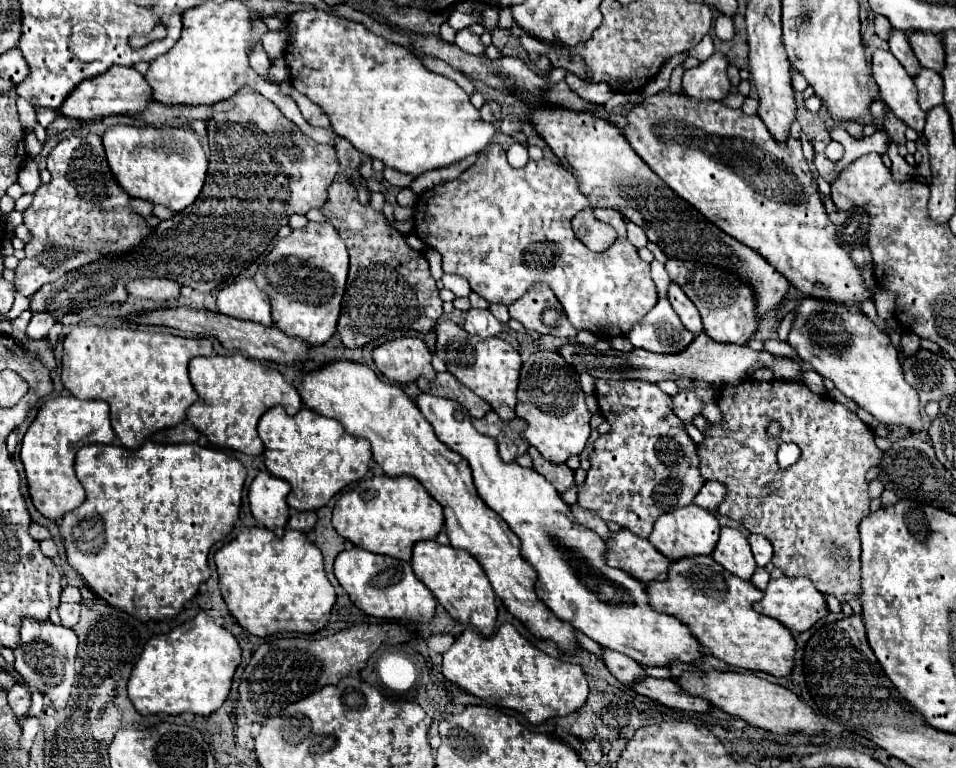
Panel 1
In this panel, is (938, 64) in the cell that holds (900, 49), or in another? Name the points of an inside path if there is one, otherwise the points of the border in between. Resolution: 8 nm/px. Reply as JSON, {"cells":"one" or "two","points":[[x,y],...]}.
{"cells":"two","points":[[906,33],[912,51],[916,54],[917,60],[920,62],[920,65],[923,68]]}

